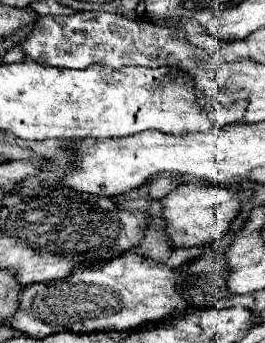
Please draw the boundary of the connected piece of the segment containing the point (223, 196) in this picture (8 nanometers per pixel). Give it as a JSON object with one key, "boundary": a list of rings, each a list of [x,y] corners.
{"boundary":[[[180,184],[172,192],[168,192],[162,202],[162,216],[166,220],[164,232],[168,234],[168,242],[172,248],[192,248],[214,242],[222,238],[232,218],[240,210],[240,202],[248,196],[248,192],[232,192],[222,186],[204,186],[204,184]]]}

